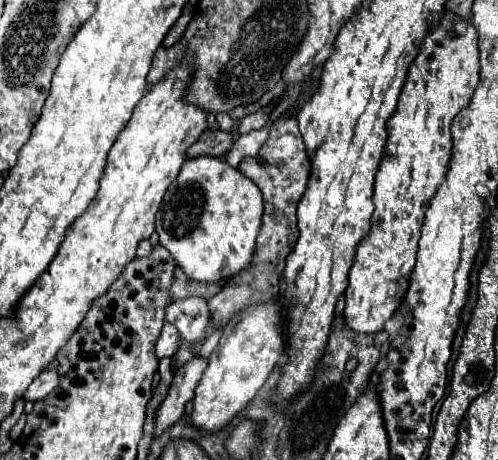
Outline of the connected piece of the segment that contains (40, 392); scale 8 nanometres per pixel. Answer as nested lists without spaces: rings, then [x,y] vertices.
[[[47,369],[47,371],[43,371],[43,373],[39,373],[35,377],[35,381],[27,387],[27,391],[25,391],[23,397],[25,397],[25,401],[39,401],[39,399],[47,397],[57,385],[59,385],[57,371]]]

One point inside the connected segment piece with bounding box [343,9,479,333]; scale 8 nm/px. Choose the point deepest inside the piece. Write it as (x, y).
(441, 80)

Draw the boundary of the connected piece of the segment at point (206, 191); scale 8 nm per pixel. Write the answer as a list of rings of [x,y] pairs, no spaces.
[[[211,155],[187,159],[161,205],[155,223],[159,243],[173,255],[189,279],[227,279],[251,263],[261,227],[263,197],[259,187],[227,161]]]

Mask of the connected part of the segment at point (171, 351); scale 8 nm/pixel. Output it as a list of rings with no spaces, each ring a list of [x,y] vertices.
[[[165,323],[159,341],[155,343],[155,353],[157,357],[173,357],[175,355],[175,347],[179,347],[179,331],[175,331],[175,327],[171,327],[171,323]]]

